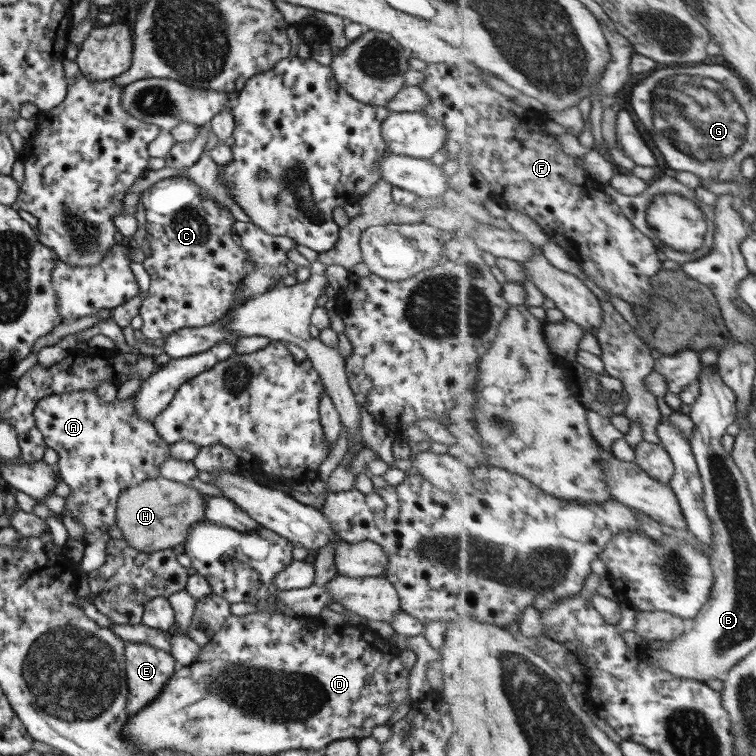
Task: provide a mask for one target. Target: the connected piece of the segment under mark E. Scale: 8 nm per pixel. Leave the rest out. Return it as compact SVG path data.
M131 641L126 642L124 654L129 689L126 709L136 714L163 694L168 678L177 670L176 659L160 648Z

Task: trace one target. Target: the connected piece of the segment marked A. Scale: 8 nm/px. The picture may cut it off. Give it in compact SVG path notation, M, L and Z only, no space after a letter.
M84 389L46 396L36 403L33 411L36 429L43 435L47 448L52 448L60 457L56 467L60 480L72 491L65 498L64 510L68 510L72 518L78 518L78 522L84 526L82 542L86 549L79 565L86 574L100 568L106 561L106 548L111 539L108 530L116 524L117 500L120 494L129 487L159 477L160 465L171 458L169 445L160 439L153 422L137 416L134 396L136 392L126 400L116 397L112 403L102 403L96 389Z

